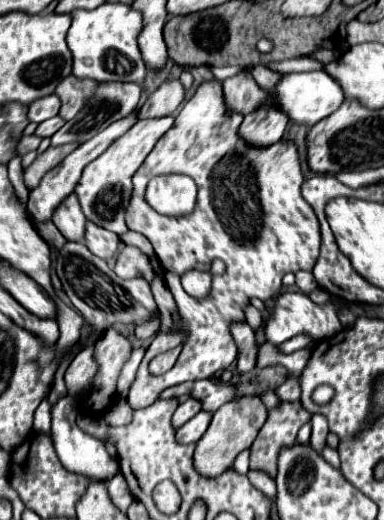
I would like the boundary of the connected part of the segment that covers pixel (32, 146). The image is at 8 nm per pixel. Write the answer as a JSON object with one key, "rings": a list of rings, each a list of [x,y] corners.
{"rings":[[[22,136],[22,138],[20,138],[20,142],[18,142],[18,146],[16,146],[17,155],[23,156],[28,152],[36,151],[39,145],[40,138],[38,138],[38,136]]]}

